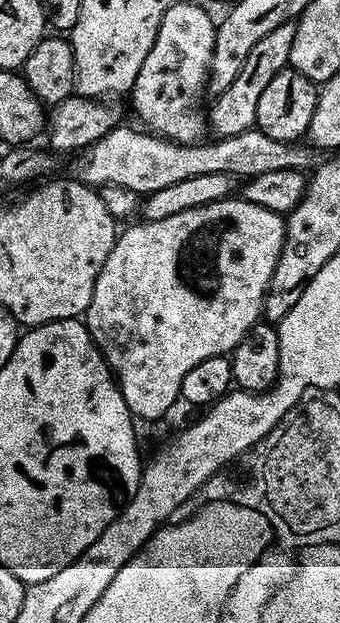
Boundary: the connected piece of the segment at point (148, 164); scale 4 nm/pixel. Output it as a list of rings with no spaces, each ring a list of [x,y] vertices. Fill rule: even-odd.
[[[128,125],[115,126],[102,136],[102,140],[79,155],[80,167],[75,174],[79,181],[93,188],[119,184],[147,196],[158,192],[158,188],[167,188],[169,184],[178,184],[182,180],[190,180],[190,176],[202,176],[206,172],[222,172],[233,180],[247,180],[262,176],[262,172],[307,171],[313,165],[313,151],[307,145],[274,140],[255,128],[238,132],[238,136],[211,140],[210,143],[204,140],[199,144],[185,144],[172,142],[144,128],[135,130]]]

